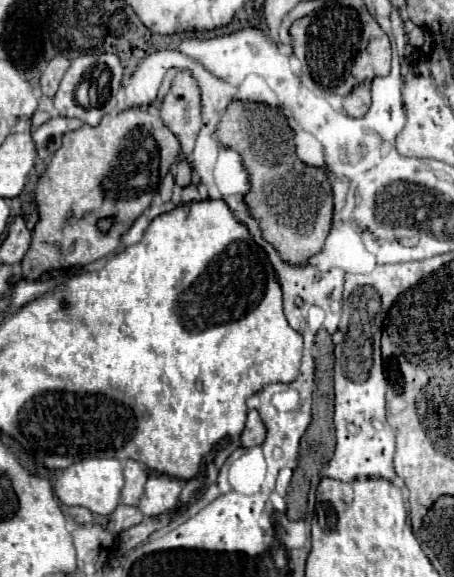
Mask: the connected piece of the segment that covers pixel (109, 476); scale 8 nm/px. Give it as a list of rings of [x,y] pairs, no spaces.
[[[86,458],[62,470],[62,476],[54,484],[58,500],[66,506],[84,506],[94,514],[112,514],[120,502],[120,492],[124,486],[122,462],[116,458]]]

